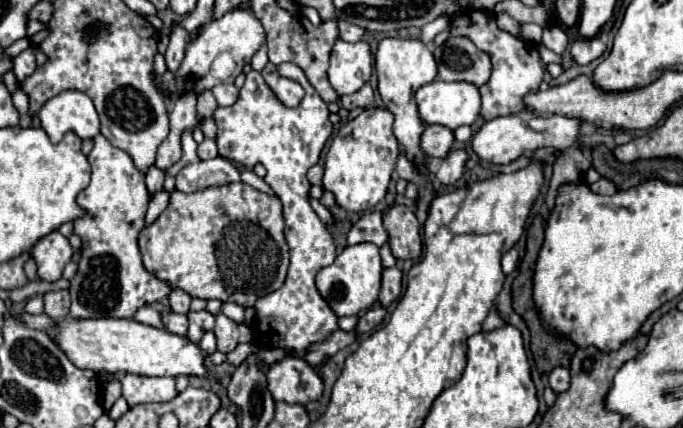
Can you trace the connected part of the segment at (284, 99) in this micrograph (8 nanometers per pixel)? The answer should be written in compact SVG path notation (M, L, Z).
M268 62L260 74L262 74L266 84L272 88L272 92L278 96L278 100L284 106L294 108L294 106L298 106L302 102L302 98L304 98L302 86L298 82L294 82L294 80L288 80L288 78L280 76L278 68L272 62Z

